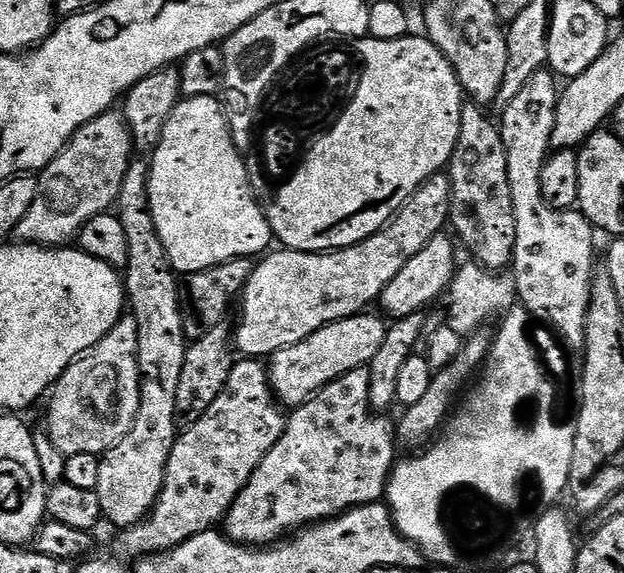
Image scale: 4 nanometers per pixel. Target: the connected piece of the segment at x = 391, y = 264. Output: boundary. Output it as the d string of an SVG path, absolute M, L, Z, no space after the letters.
M442 171L426 179L409 196L409 202L378 233L358 245L327 253L300 253L281 247L278 248L278 253L270 252L262 256L254 264L253 273L239 298L241 322L235 325L236 352L245 359L268 359L283 347L291 347L307 339L327 323L366 312L372 306L369 304L372 301L374 304L380 298L387 283L391 283L391 279L395 279L395 275L399 275L399 271L403 271L403 267L407 267L407 263L415 259L415 255L419 255L419 251L423 251L423 247L427 247L427 243L431 243L431 239L444 230L441 228L450 224L451 203L452 183L448 172Z

